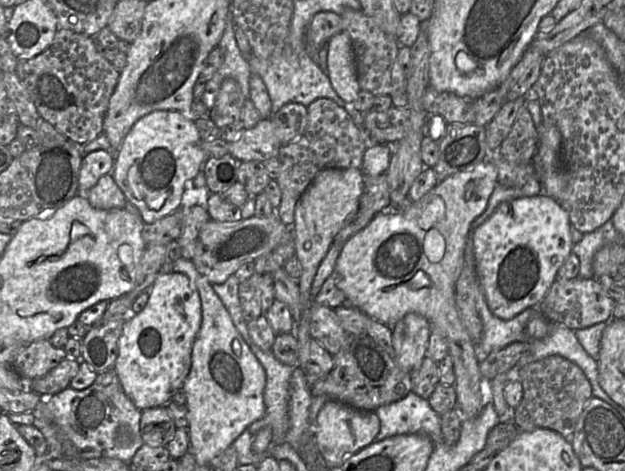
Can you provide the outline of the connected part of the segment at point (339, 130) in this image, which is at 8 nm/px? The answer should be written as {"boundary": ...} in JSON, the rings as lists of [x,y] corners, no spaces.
{"boundary":[[[319,98],[307,106],[307,113],[308,123],[303,135],[283,145],[277,155],[280,173],[276,181],[281,190],[281,202],[276,209],[276,216],[291,227],[296,204],[317,174],[327,168],[361,168],[366,149],[363,131],[355,125],[345,108],[334,101]]]}

